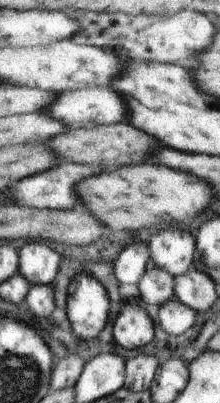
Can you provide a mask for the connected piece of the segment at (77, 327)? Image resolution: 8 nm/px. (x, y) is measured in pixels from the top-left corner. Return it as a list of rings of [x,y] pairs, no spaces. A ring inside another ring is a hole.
[[[77,273],[67,290],[70,332],[79,340],[89,340],[102,330],[110,311],[110,298],[100,280],[89,273]]]

